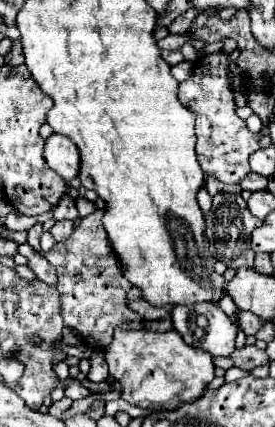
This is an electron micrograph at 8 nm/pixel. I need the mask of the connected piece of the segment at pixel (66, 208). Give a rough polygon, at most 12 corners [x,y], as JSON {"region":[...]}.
{"region":[[70,197],[56,205],[54,219],[76,221],[78,209]]}

